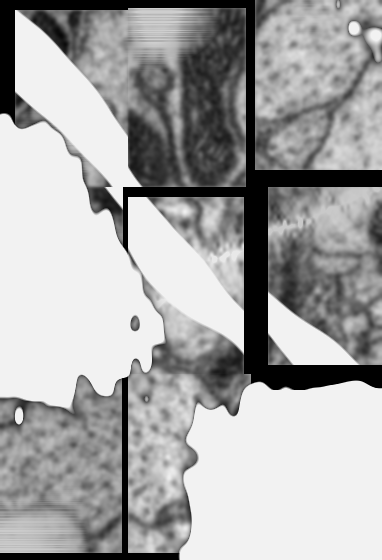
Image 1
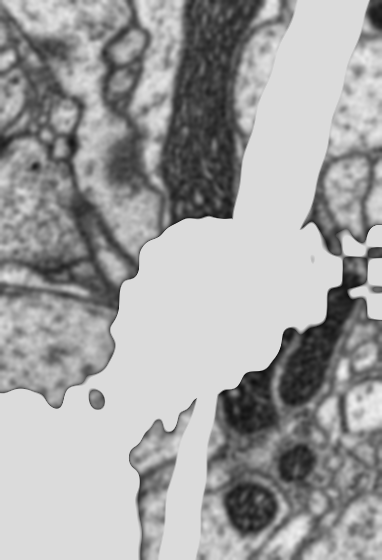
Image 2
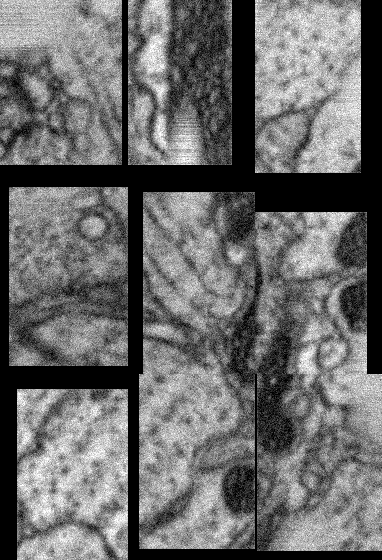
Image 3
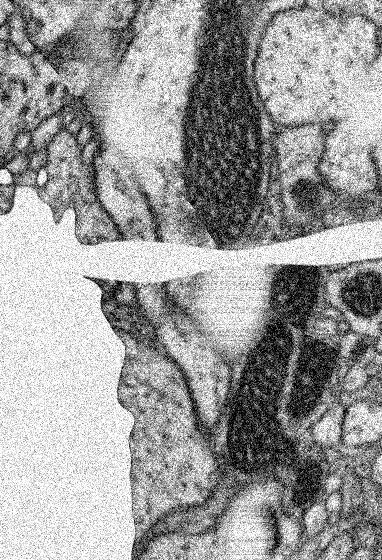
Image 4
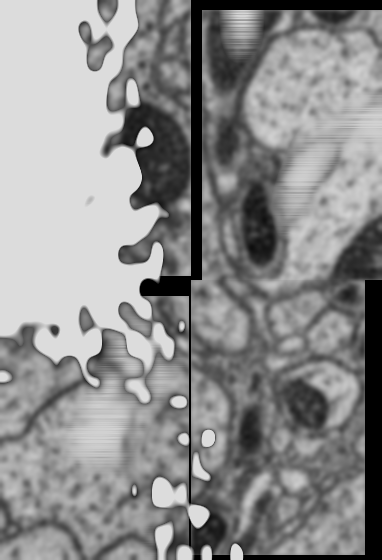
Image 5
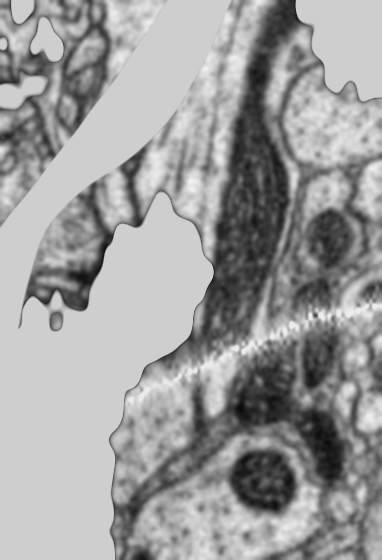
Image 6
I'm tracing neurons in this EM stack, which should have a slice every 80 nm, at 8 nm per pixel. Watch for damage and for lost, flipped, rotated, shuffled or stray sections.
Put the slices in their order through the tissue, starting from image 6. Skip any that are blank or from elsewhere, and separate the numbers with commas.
6, 4, 2, 3, 1, 5

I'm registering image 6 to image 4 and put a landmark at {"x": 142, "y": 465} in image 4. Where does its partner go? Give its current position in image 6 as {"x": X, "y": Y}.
{"x": 147, "y": 434}

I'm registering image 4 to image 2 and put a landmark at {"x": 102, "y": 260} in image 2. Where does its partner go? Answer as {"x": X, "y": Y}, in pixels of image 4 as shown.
{"x": 147, "y": 301}

